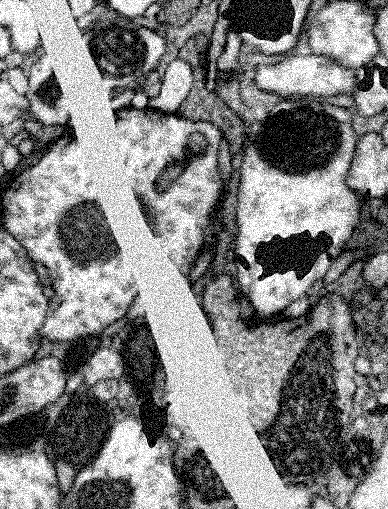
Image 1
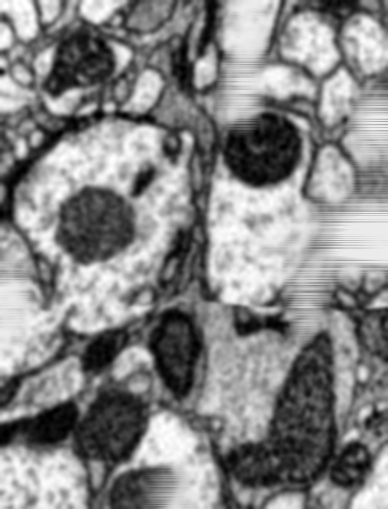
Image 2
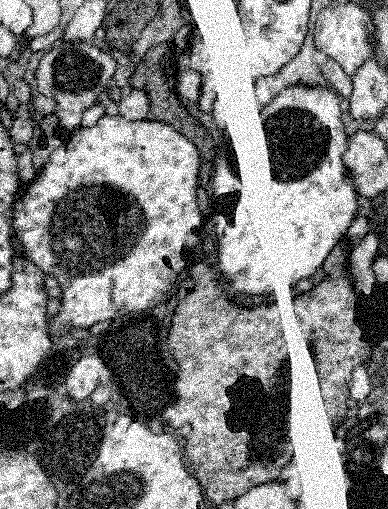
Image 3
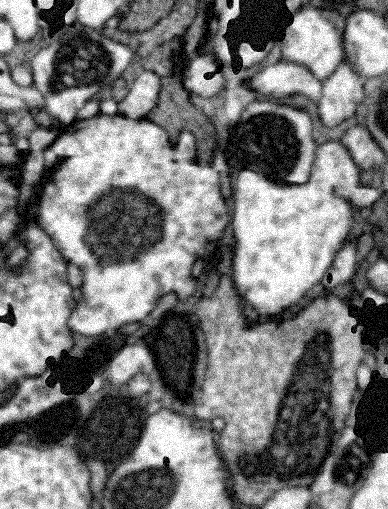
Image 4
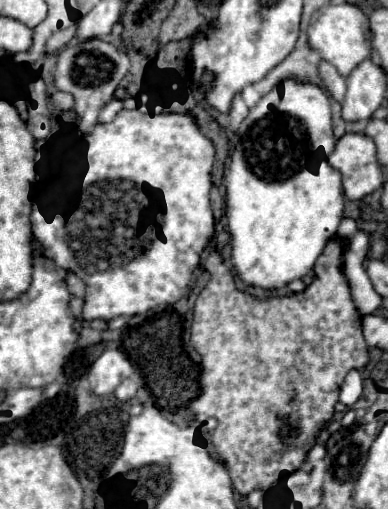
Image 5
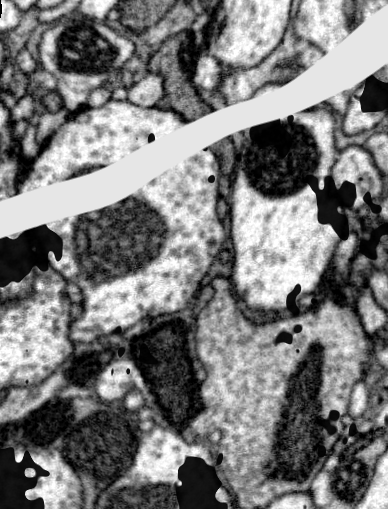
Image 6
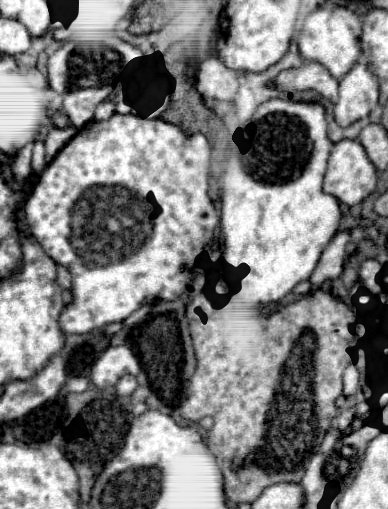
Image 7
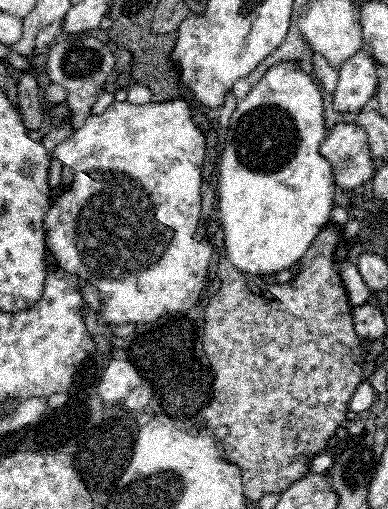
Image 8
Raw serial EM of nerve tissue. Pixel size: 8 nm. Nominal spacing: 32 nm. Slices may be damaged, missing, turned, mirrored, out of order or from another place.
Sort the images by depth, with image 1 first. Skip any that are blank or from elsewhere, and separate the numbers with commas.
1, 2, 4, 7, 6, 3, 5, 8

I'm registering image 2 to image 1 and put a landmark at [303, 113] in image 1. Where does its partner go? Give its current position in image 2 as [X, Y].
[268, 121]

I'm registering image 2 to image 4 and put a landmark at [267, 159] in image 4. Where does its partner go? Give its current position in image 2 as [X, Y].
[268, 159]

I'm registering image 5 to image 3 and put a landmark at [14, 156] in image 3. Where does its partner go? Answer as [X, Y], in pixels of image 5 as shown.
[28, 152]

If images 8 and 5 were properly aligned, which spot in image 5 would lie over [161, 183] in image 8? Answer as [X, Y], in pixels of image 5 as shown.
[171, 191]

